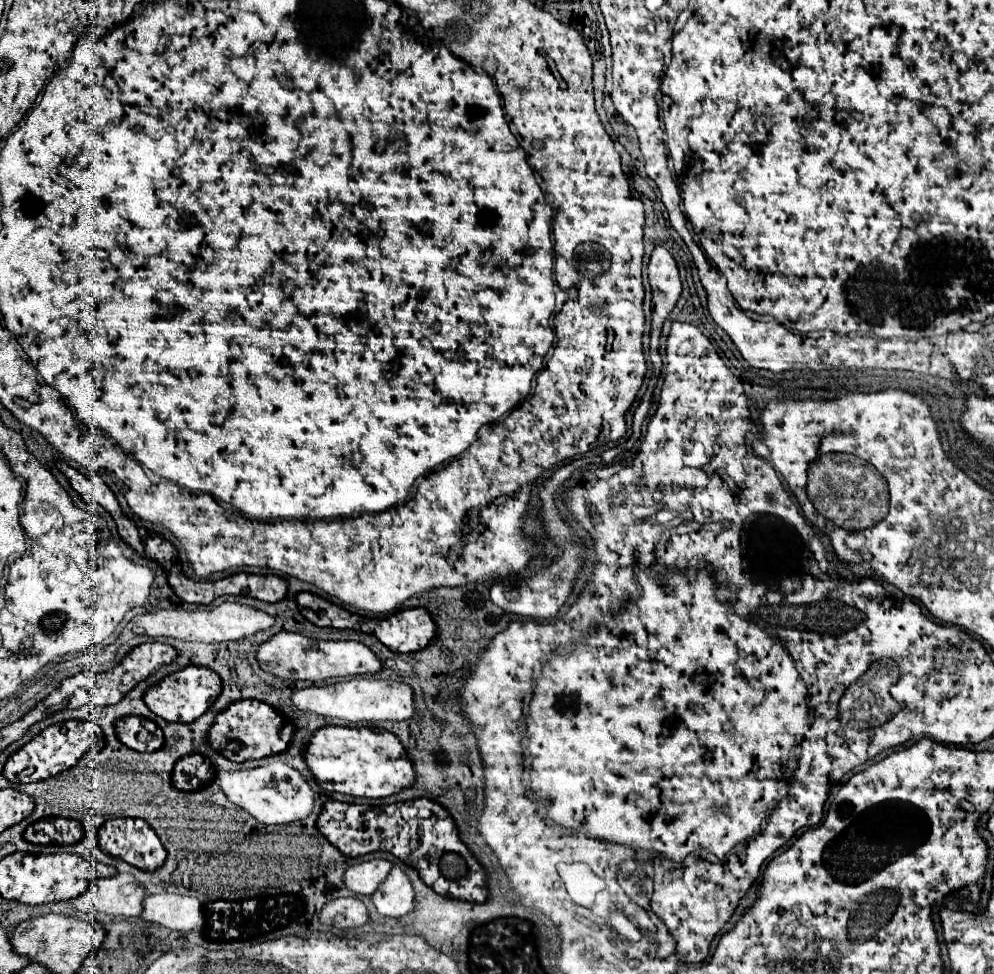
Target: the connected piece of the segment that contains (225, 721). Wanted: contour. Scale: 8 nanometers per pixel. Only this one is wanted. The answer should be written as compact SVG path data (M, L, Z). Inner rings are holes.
M244 699L228 705L228 709L220 711L208 729L206 735L210 747L230 761L242 763L242 761L252 761L252 759L262 759L268 755L278 755L286 751L290 739L292 739L292 723L286 721L274 707L270 707L264 701L256 699ZM228 743L238 743L238 749L230 749Z

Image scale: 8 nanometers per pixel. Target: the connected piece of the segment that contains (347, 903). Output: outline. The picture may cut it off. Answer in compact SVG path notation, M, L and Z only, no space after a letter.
M346 897L346 899L332 899L328 905L322 907L318 913L320 923L348 929L348 927L358 927L368 921L368 911L366 905L356 899L356 897Z

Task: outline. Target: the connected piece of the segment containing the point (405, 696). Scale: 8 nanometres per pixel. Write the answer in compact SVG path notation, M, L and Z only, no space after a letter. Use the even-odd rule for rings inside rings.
M354 677L348 681L338 681L322 687L304 687L292 693L292 703L300 711L316 713L322 717L340 717L352 723L362 721L404 721L414 715L414 697L412 689L406 683L398 681L380 681L380 679L362 679Z

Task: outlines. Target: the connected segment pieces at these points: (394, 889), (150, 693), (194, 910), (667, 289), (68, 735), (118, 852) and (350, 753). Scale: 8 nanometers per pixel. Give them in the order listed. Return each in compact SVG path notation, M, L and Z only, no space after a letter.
M394 865L388 879L370 895L380 915L402 917L414 909L414 889L404 871Z
M188 665L188 667L180 669L180 671L170 673L160 683L152 685L144 693L144 703L158 717L162 717L166 721L190 723L190 721L198 719L200 715L204 715L208 711L208 707L214 703L214 699L220 695L220 691L222 691L222 679L218 679L218 675L212 669L198 667L198 665Z
M148 895L142 903L140 919L174 931L192 931L204 927L204 907L198 899L186 895Z
M656 247L650 263L648 263L648 279L652 287L652 335L650 335L650 347L658 347L658 339L662 333L662 325L674 305L680 299L679 269L674 257L664 249Z
M94 721L56 723L46 727L40 735L36 735L32 741L28 741L24 747L20 747L16 753L8 757L8 761L4 763L4 777L14 785L48 779L74 767L76 761L90 749L102 749L102 747L104 747L104 733Z
M110 819L98 831L102 853L118 857L132 867L156 871L164 865L166 849L144 819Z
M322 727L308 741L308 747L304 749L304 761L324 791L338 791L354 797L388 797L410 787L414 781L414 765L404 753L398 737L378 727Z

